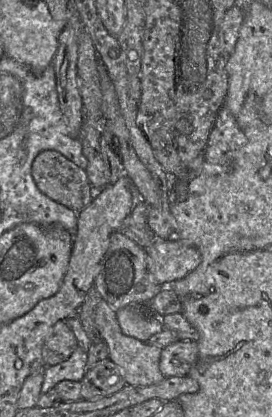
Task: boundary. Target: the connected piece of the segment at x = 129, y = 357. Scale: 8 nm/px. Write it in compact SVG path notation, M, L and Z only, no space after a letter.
M103 299L96 306L94 320L102 340L108 347L108 358L119 366L128 385L150 386L164 379L159 367L162 349L134 337L126 336L120 328L116 311Z

